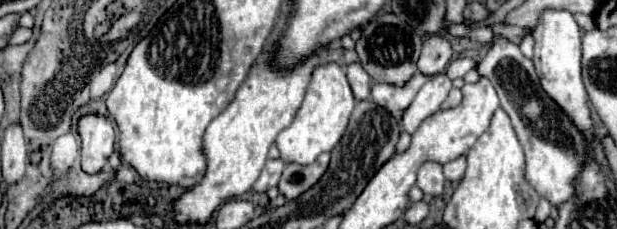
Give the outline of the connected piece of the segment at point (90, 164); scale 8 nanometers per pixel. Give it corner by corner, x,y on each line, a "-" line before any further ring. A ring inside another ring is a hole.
85,115
79,121
79,135
83,141
83,171
85,173
99,173
109,155
113,153
115,145
115,131
107,117
99,115

